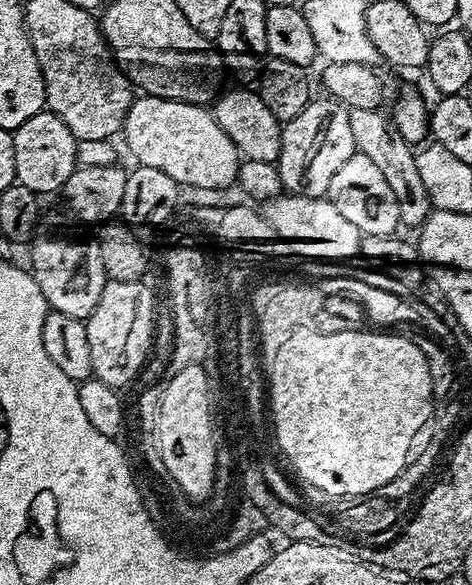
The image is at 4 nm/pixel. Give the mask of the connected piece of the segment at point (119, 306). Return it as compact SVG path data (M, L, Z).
M109 280L103 286L99 306L85 321L87 343L91 345L91 366L96 379L118 390L136 378L153 344L153 292L141 280Z

